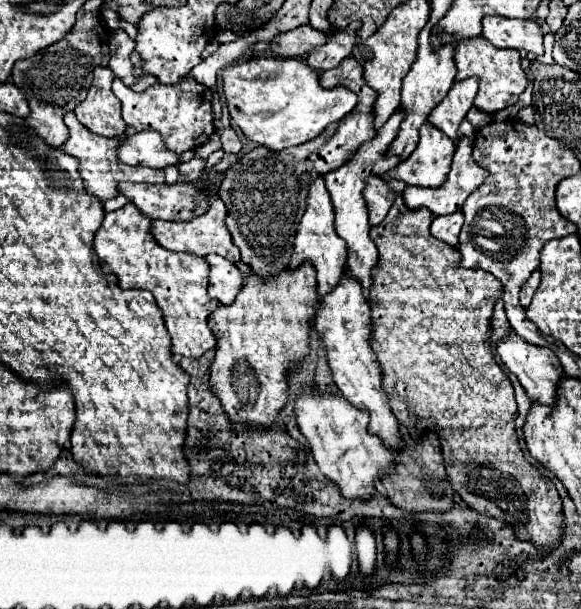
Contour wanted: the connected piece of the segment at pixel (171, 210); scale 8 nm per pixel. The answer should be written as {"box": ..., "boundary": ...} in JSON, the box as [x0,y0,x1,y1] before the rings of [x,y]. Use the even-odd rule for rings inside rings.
{"box":[119,174,223,220],"boundary":[[[223,174],[217,180],[213,180],[213,184],[205,190],[199,190],[191,184],[181,186],[179,182],[177,184],[131,184],[131,182],[121,182],[119,192],[123,196],[127,196],[129,202],[133,202],[145,216],[149,216],[153,220],[155,218],[161,218],[161,220],[191,220],[191,218],[203,214],[209,208],[207,194],[213,194],[219,188],[221,180],[223,180]]]}

